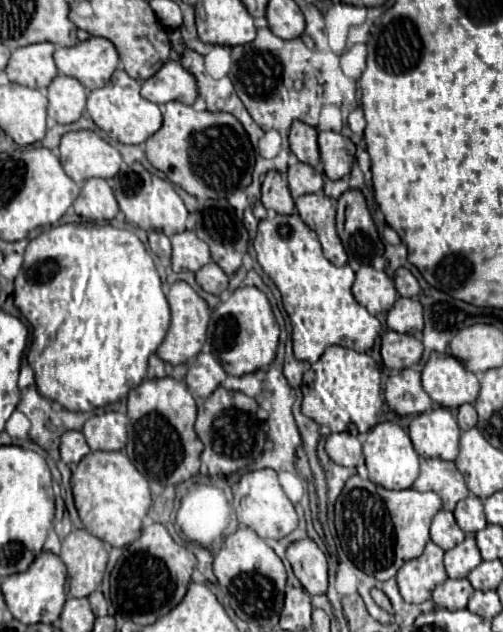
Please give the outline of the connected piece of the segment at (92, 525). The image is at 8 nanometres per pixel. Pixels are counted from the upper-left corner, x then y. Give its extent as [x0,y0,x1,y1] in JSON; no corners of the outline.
[71,451,151,547]

